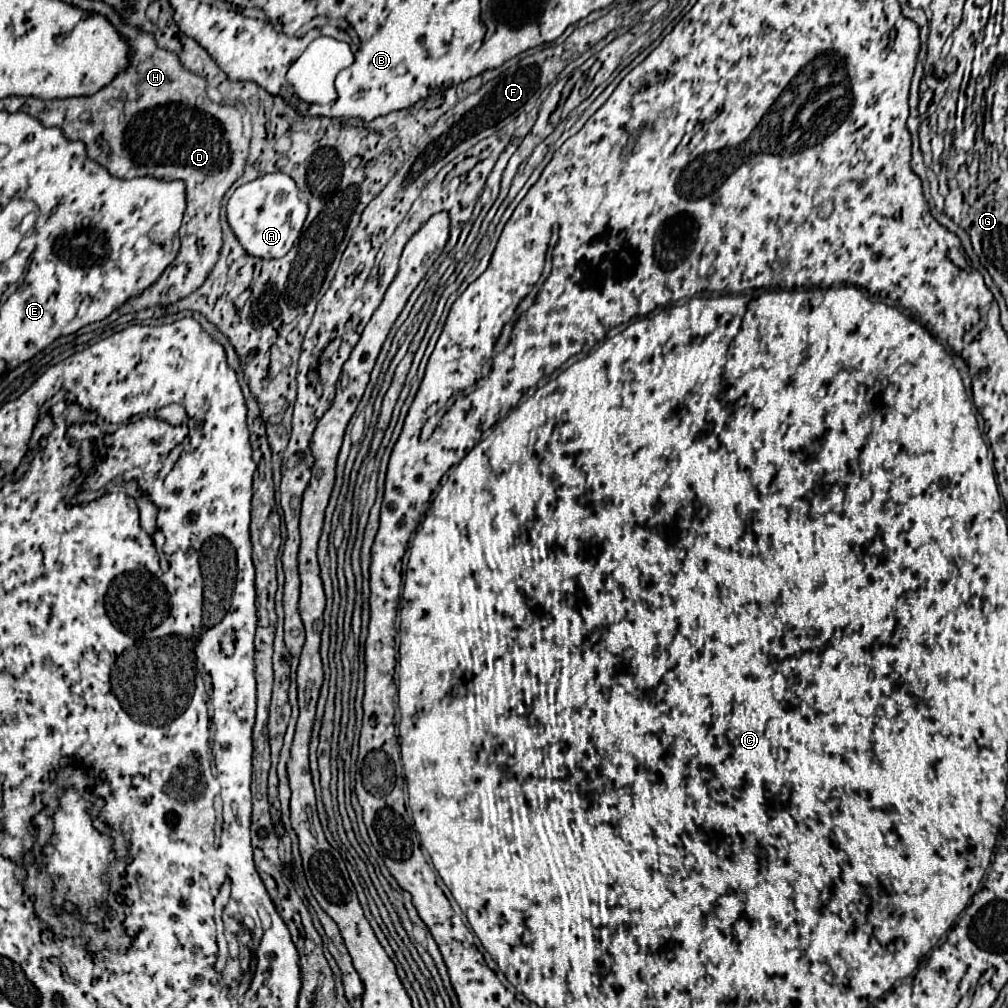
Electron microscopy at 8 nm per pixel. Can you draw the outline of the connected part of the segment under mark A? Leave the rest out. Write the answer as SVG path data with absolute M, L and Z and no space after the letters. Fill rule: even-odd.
M271 173L235 189L227 203L227 221L249 255L273 259L283 257L297 241L303 221L307 217L307 203L299 199L295 181L285 173Z

